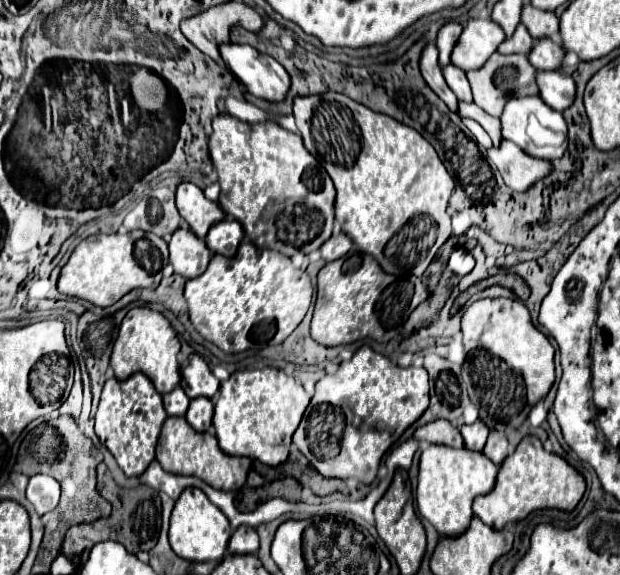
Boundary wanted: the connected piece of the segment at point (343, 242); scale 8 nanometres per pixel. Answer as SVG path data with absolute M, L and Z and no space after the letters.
M338 233L338 235L332 235L322 247L320 247L320 253L322 253L322 259L324 261L336 261L340 257L344 257L350 249L352 249L352 239L348 239L348 235L344 233Z

